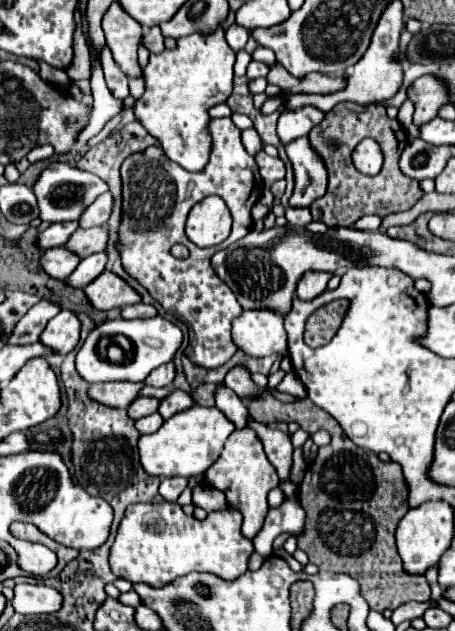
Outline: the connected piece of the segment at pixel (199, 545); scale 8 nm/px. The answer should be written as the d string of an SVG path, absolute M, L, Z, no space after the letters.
M137 503L125 509L125 515L119 523L111 553L109 565L115 577L121 577L129 583L145 583L151 587L165 587L177 577L187 575L189 571L213 571L219 577L233 579L247 571L247 561L255 551L253 543L241 535L241 513L233 507L221 511L209 511L203 521L189 517L181 511L177 503Z

